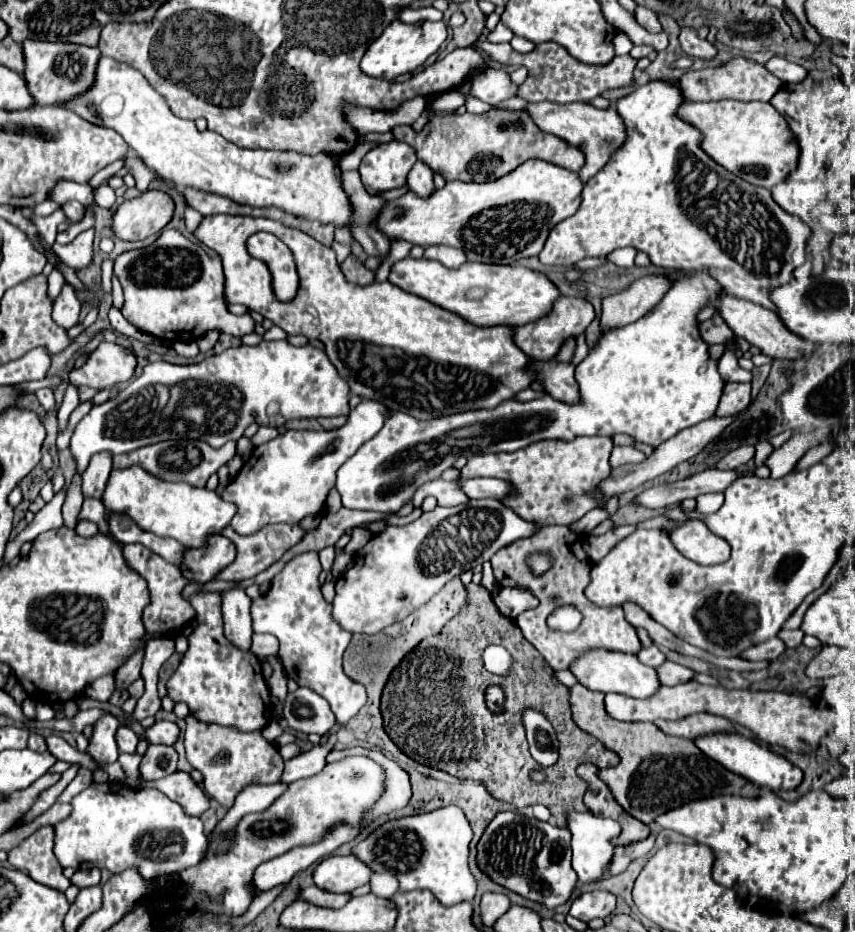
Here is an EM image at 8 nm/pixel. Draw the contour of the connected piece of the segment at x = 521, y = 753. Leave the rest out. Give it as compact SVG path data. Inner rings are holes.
M475 583L467 585L467 593L469 593L469 605L453 621L449 621L449 625L445 625L443 633L427 637L421 645L417 645L417 649L413 649L413 653L409 653L409 657L405 657L405 661L401 661L401 665L395 669L393 677L389 677L389 683L385 685L385 693L381 699L385 731L399 745L399 749L405 751L405 755L415 759L417 763L447 771L461 779L477 779L487 785L487 789L493 797L507 801L517 809L541 803L541 805L549 807L549 811L553 813L555 823L559 827L567 827L569 813L589 811L587 805L583 803L587 783L581 777L577 777L577 773L575 773L577 765L589 762L595 763L601 769L607 769L607 767L615 767L619 763L619 755L615 751L607 749L593 735L589 735L577 727L577 723L571 717L571 709L569 709L569 689L555 679L553 669L533 649L533 645L523 637L517 623L511 621L509 617L505 617L497 609L495 601L491 599L491 593L483 585L475 585ZM489 645L503 645L511 653L513 665L511 665L509 675L495 675L483 667L483 651ZM489 683L497 683L505 689L507 699L505 699L505 711L501 715L493 715L485 707L483 693ZM527 707L533 707L535 711L545 713L545 717L553 723L557 739L561 743L559 761L557 761L557 765L553 765L549 769L541 769L545 773L545 781L541 781L541 783L531 779L531 771L539 769L539 767L527 751L525 727L521 723L521 713Z

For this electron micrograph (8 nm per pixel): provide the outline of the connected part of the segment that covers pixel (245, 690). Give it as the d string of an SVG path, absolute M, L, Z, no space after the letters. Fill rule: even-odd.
M195 591L191 605L197 611L197 629L189 635L189 649L181 659L179 669L167 681L167 691L173 701L185 701L201 721L219 725L237 725L241 731L261 729L271 721L271 691L263 679L261 663L251 651L239 651L229 645L223 635L221 595ZM227 653L227 655L221 655Z

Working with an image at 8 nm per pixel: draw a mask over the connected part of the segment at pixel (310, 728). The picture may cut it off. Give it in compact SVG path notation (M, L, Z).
M299 687L293 693L287 693L283 717L289 727L301 733L317 733L323 735L335 725L335 715L329 703L317 695L313 689Z

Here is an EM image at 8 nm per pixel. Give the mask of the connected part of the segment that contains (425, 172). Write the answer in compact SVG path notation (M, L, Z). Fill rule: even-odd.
M417 161L413 165L413 169L409 171L409 177L407 177L407 187L411 191L415 191L417 195L425 193L425 197L433 191L433 171L429 169L427 163Z

